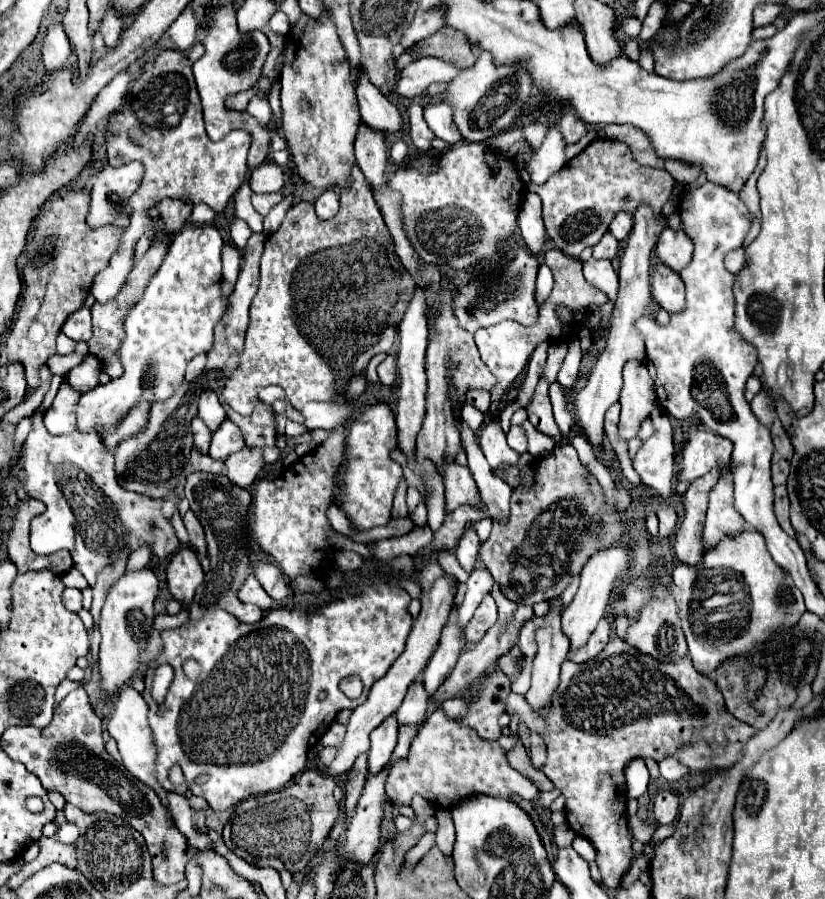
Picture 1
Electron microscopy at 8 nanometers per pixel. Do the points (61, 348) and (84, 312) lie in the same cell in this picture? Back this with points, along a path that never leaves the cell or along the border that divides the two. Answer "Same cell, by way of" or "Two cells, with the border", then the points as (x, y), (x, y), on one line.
Two cells, with the border (62, 331), (66, 336), (68, 336), (68, 338), (71, 338), (72, 340), (78, 343)

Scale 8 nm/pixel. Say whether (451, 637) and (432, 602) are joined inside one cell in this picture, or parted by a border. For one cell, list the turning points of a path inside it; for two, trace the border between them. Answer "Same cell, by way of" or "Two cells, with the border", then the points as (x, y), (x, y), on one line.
Two cells, with the border (420, 680), (422, 672), (426, 669), (432, 654), (438, 647), (442, 628), (446, 625), (452, 604), (454, 603)

